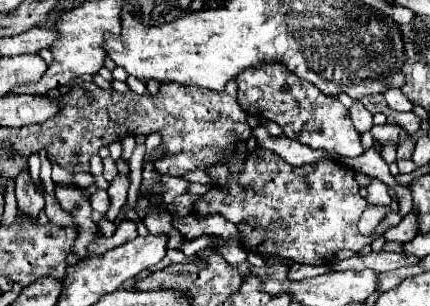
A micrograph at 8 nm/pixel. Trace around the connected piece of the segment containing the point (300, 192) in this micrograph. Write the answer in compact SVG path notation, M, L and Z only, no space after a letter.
M255 148L253 152L247 154L247 162L241 174L231 174L225 168L225 162L219 162L219 166L209 168L207 172L215 180L215 188L207 192L201 202L195 204L195 214L225 216L227 220L237 224L241 232L241 246L247 252L255 252L259 256L279 256L299 264L329 264L339 250L349 248L353 252L359 252L363 246L371 244L375 238L383 236L389 228L397 226L403 220L401 212L393 210L369 236L363 236L357 228L357 222L365 210L365 198L361 198L357 182L347 182L349 176L345 176L345 172L349 172L349 168L331 158L321 158L313 164L291 166L275 152L265 148Z

